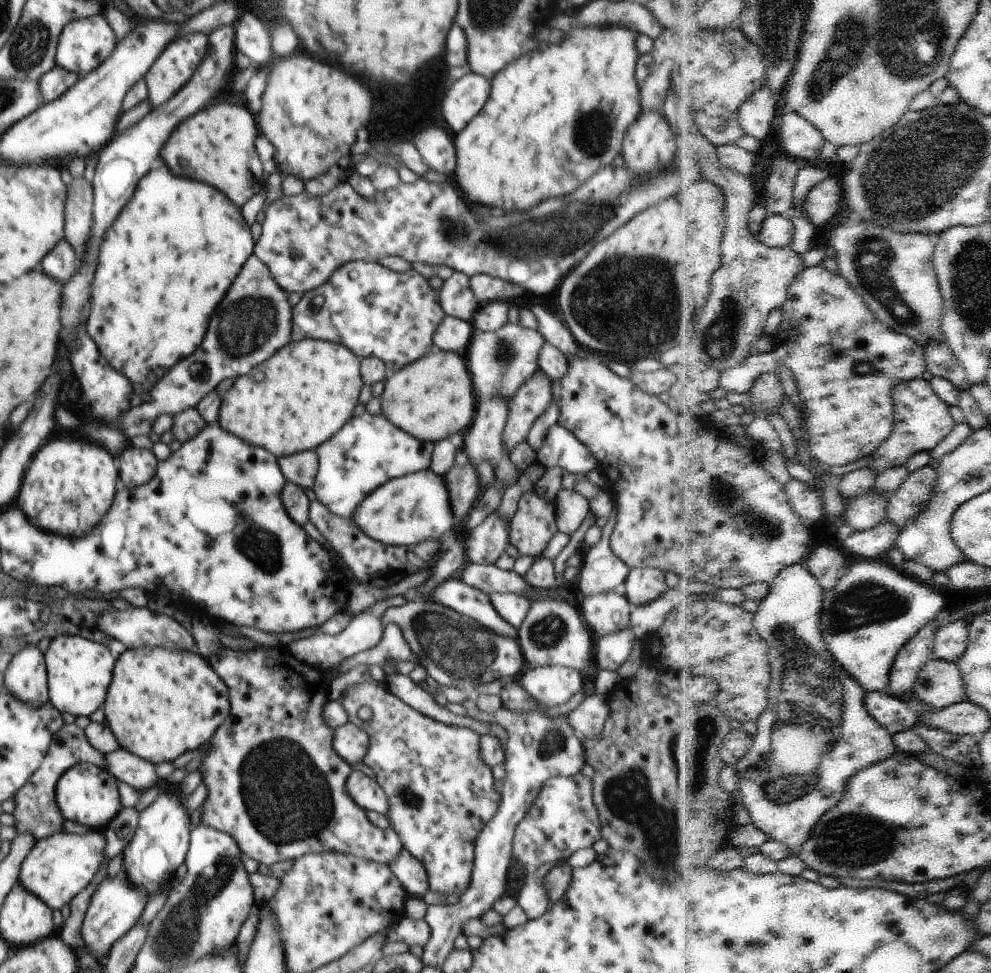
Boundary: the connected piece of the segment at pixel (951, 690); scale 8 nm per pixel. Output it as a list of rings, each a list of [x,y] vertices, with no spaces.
[[[934,658],[923,668],[915,694],[938,711],[969,699],[961,666],[940,658]]]

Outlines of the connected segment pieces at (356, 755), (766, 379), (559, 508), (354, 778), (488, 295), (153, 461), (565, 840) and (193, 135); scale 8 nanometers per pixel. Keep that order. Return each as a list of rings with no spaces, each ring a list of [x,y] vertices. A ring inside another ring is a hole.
[[[350,722],[335,727],[333,734],[335,751],[351,765],[363,762],[369,747],[369,736]]]
[[[775,372],[760,376],[751,392],[758,412],[756,416],[766,417],[770,412],[777,411],[782,404],[784,392],[784,382]]]
[[[562,487],[555,498],[555,519],[557,529],[563,536],[570,536],[580,528],[584,518],[591,512],[589,500],[576,489]]]
[[[360,770],[351,772],[347,780],[348,794],[366,811],[389,814],[389,800],[377,780],[372,780]]]
[[[487,274],[470,277],[470,284],[480,304],[489,303],[492,300],[506,302],[506,300],[512,300],[512,298],[524,294],[524,290],[520,286],[500,280],[500,278],[492,278]]]
[[[130,446],[116,459],[116,464],[120,485],[131,489],[150,482],[159,462],[151,450]]]
[[[582,773],[554,777],[543,784],[535,803],[516,825],[513,855],[528,871],[533,871],[546,862],[562,860],[565,863],[574,852],[592,847],[600,838],[601,820],[593,801],[593,780]]]
[[[216,100],[174,128],[160,150],[160,158],[172,174],[212,184],[240,209],[266,185],[262,176],[262,161],[254,145],[258,134],[256,115],[242,104],[236,104],[236,100]],[[238,124],[244,128],[238,128]]]

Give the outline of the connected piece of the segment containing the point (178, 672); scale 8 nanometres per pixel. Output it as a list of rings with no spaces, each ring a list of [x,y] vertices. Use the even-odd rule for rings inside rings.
[[[163,646],[126,649],[120,655],[114,665],[112,673],[113,677],[102,706],[105,712],[106,723],[112,731],[112,734],[116,737],[116,740],[119,742],[120,747],[144,760],[156,764],[160,762],[173,762],[178,756],[184,754],[184,752],[190,752],[190,750],[196,750],[196,748],[200,749],[204,744],[209,742],[214,732],[217,731],[217,728],[227,719],[231,704],[226,683],[218,676],[218,673],[215,670],[210,668],[211,664],[207,660],[204,660],[204,658],[200,658],[200,656],[201,655],[198,654],[198,652],[188,652],[180,649],[172,650],[164,648]]]

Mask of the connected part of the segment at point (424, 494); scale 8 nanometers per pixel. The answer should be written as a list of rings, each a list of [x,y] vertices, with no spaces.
[[[432,472],[407,474],[382,484],[358,504],[351,518],[372,540],[385,545],[415,545],[440,538],[453,528],[454,516],[444,482]]]

